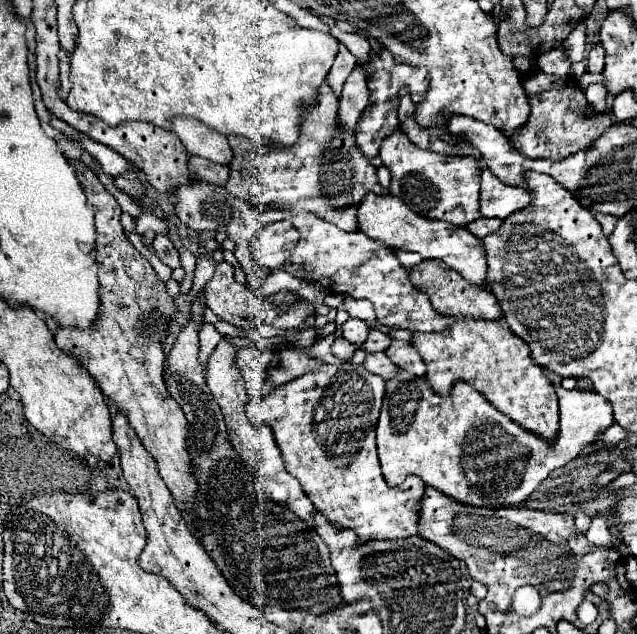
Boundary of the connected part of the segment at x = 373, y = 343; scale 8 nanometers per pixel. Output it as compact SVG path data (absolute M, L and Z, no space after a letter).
M371 329L371 331L369 331L369 337L367 337L365 345L363 345L363 349L365 349L367 353L377 353L377 351L387 351L389 345L391 345L389 335L385 335L385 333L377 331L377 329Z

